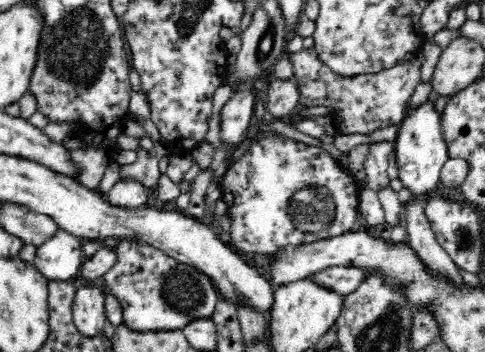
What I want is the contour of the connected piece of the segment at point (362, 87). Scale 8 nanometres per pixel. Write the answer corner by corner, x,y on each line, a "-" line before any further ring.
314,46
285,54
293,65
294,78
299,82
301,105
329,107
338,133
345,135
369,135
390,125
399,126
407,115
416,85
421,81
420,67
424,58
422,52
418,51
413,59
379,73
346,76
329,69
319,58

